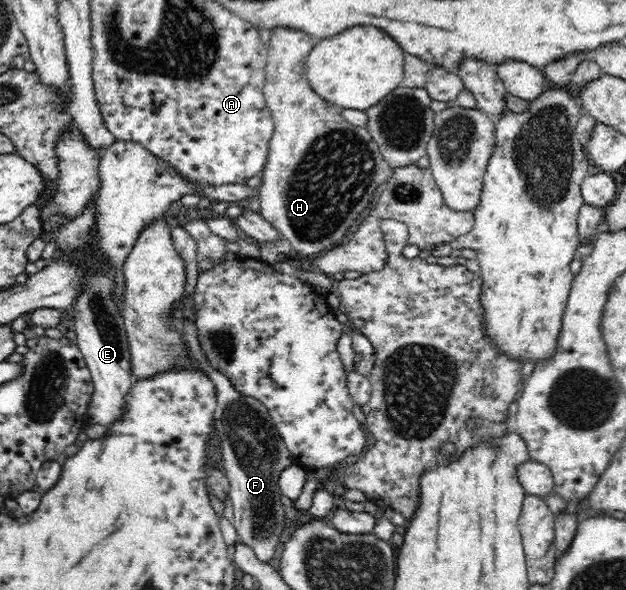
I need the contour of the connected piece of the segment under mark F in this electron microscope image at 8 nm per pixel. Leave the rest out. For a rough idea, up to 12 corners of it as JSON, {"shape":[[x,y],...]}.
{"shape":[[184,339],[216,390],[232,526],[267,563],[288,524],[279,476],[296,464],[266,406]]}

